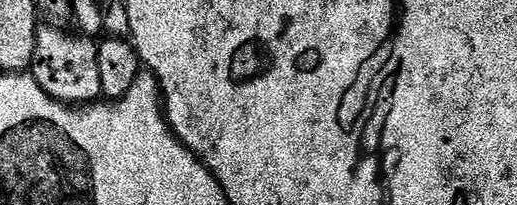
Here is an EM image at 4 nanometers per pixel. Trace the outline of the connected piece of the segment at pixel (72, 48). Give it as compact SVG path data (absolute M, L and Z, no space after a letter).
M61 24L38 25L37 47L31 67L31 76L53 99L72 105L88 104L102 97L99 60L97 59L98 43L92 37L80 32L68 34Z

